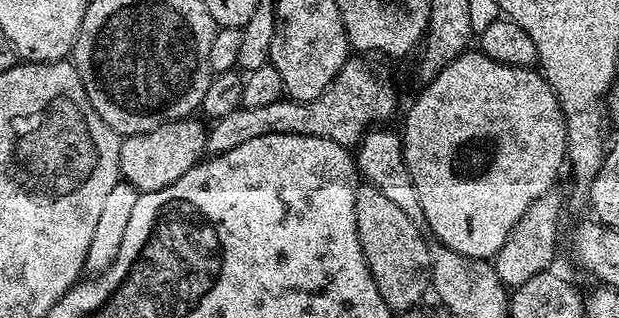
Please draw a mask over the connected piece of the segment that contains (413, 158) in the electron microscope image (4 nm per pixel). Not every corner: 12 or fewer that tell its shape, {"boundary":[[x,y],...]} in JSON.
{"boundary":[[467,50],[402,153],[437,243],[490,260],[567,163],[541,71]]}

